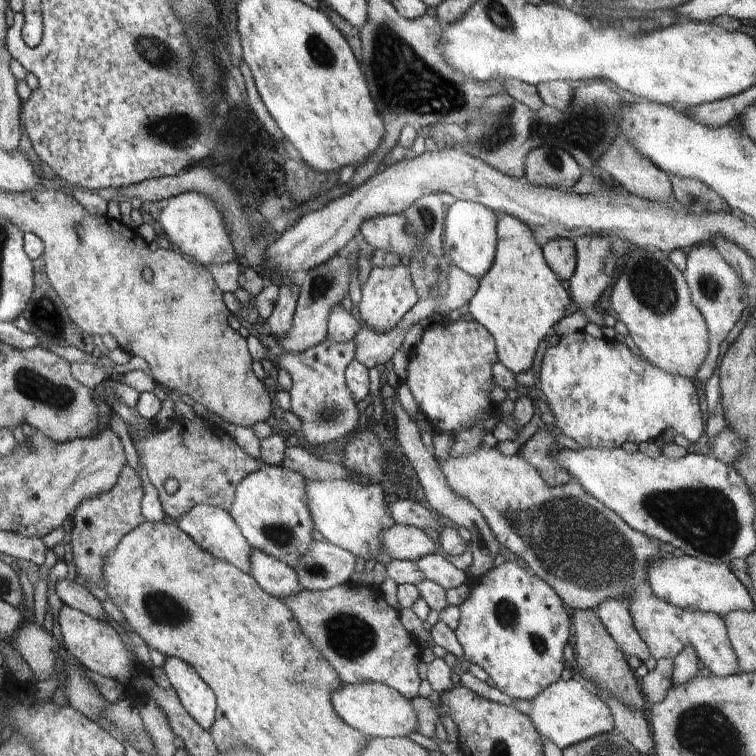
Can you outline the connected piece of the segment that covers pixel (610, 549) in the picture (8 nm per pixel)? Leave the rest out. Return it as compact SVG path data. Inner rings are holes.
M482 444L482 446L477 449L475 453L471 455L466 455L463 457L452 457L449 456L447 460L437 460L440 465L441 471L444 473L445 479L448 481L449 487L456 492L459 497L465 498L470 501L486 519L490 530L496 537L496 540L500 545L506 546L508 550L517 554L526 564L526 568L530 569L538 578L544 580L548 583L556 594L563 600L564 604L568 604L570 608L574 608L575 611L583 610L597 610L600 603L607 601L608 599L618 599L624 601L627 599L629 603L627 604L629 613L631 614L634 628L636 632L640 635L640 638L646 643L649 648L650 654L657 661L660 659L672 659L674 660L678 654L682 652L690 645L697 654L700 660L701 666L706 666L710 670L712 675L717 677L727 677L730 675L735 675L736 673L742 672L739 660L737 659L737 654L732 648L730 639L727 635L727 626L723 618L716 613L711 612L698 612L691 610L684 610L683 608L678 608L673 604L667 603L664 599L658 598L651 589L648 580L648 569L649 563L651 561L657 561L660 559L668 559L672 554L660 551L660 541L656 539L651 539L644 533L638 532L633 528L630 528L624 520L620 518L615 512L612 512L607 506L604 506L595 496L592 496L578 481L568 482L564 484L559 484L556 486L548 486L540 473L532 466L527 460L524 460L520 455L515 454L512 456L505 456L498 451L497 447L489 447L487 444Z

